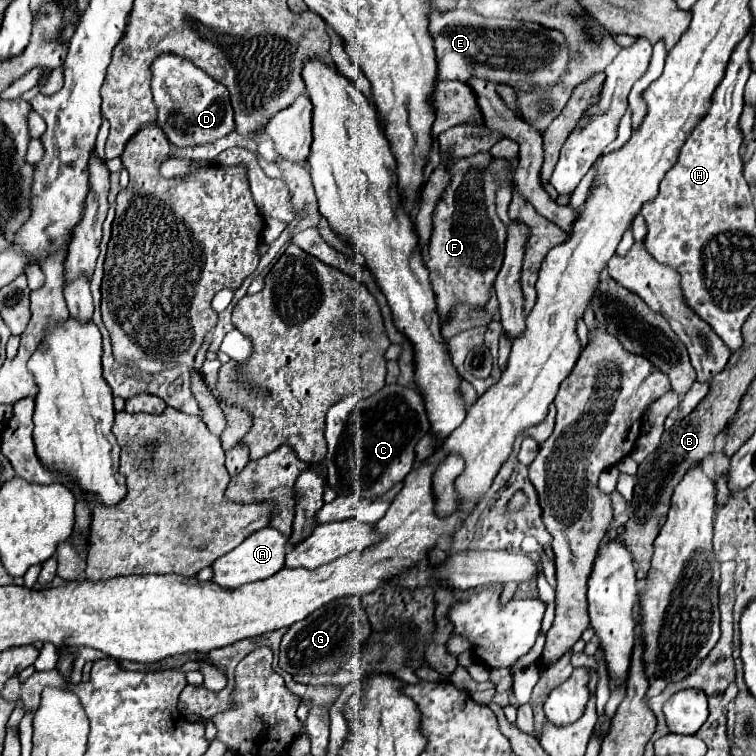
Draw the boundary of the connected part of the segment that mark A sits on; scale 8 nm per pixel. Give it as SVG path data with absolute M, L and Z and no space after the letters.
M263 528L255 534L251 534L249 538L243 540L241 546L237 546L235 550L227 552L225 556L221 556L219 560L213 562L213 572L215 572L213 582L219 586L225 586L225 588L237 588L237 586L273 576L275 572L285 568L287 542L289 542L289 538L281 536L281 532L275 528Z

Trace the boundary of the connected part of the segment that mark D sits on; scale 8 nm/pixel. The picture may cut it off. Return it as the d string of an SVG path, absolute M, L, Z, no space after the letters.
M161 54L153 66L153 98L159 108L157 124L167 134L169 142L179 148L211 144L235 130L233 108L229 102L229 90L215 82L209 74L197 68L193 62L183 60L175 54Z

